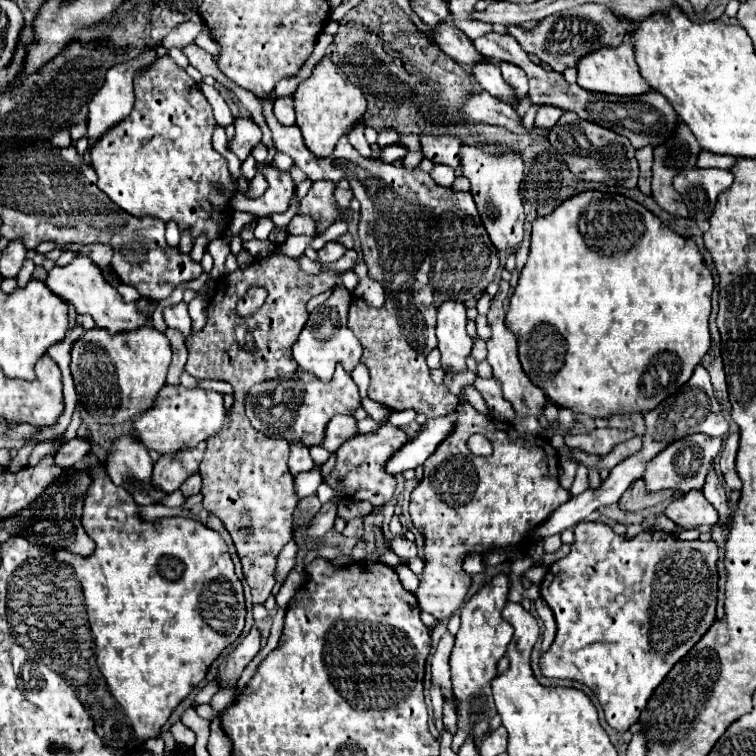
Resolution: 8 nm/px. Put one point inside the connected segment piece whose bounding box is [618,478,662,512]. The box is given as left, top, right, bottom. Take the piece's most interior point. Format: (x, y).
(637, 498)

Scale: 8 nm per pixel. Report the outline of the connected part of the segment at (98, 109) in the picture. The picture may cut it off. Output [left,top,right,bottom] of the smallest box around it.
[88,48,156,144]

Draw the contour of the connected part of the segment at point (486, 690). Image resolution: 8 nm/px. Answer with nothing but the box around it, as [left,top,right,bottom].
[450,574,514,750]

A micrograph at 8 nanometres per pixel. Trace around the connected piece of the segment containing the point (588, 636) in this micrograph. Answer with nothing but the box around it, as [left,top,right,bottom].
[540,522,718,732]

